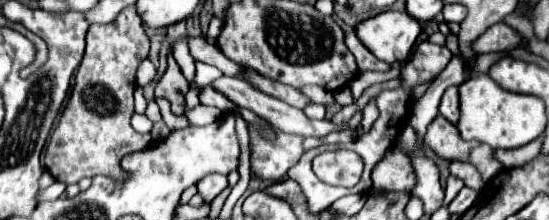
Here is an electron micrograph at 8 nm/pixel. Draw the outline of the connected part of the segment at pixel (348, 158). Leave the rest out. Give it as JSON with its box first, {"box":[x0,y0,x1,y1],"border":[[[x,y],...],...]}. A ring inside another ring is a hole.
{"box":[314,150,362,186],"border":[[[330,150],[314,158],[314,172],[332,186],[356,186],[362,174],[362,158],[352,150]]]}

